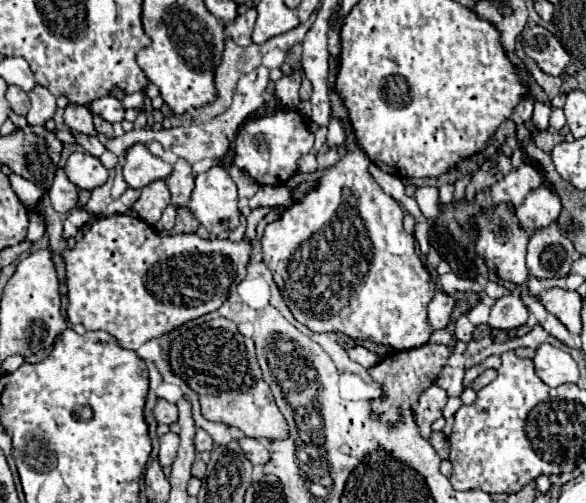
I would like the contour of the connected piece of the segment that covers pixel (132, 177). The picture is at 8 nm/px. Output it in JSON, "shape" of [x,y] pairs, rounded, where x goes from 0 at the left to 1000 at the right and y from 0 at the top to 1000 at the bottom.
{"shape":[[[232,286],[215,306],[212,358],[222,374],[246,374],[263,358],[283,358],[294,346],[294,326],[259,310],[246,286]]]}

